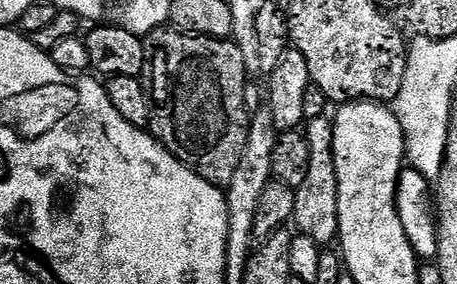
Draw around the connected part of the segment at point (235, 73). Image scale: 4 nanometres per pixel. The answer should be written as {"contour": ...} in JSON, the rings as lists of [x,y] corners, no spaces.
{"contour":[[[175,28],[152,31],[146,42],[150,54],[150,98],[154,103],[150,133],[171,154],[202,175],[208,182],[221,188],[227,187],[238,164],[242,162],[250,127],[250,115],[244,103],[244,84],[250,75],[243,64],[242,52],[232,40],[202,38],[185,34]]]}

